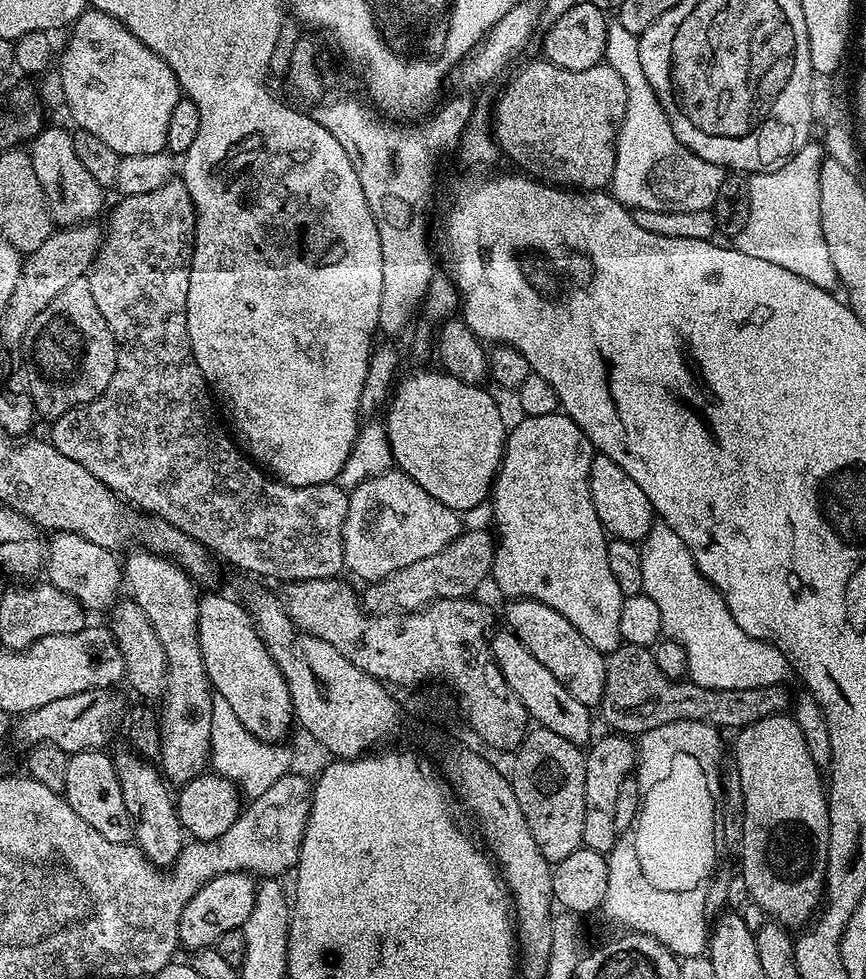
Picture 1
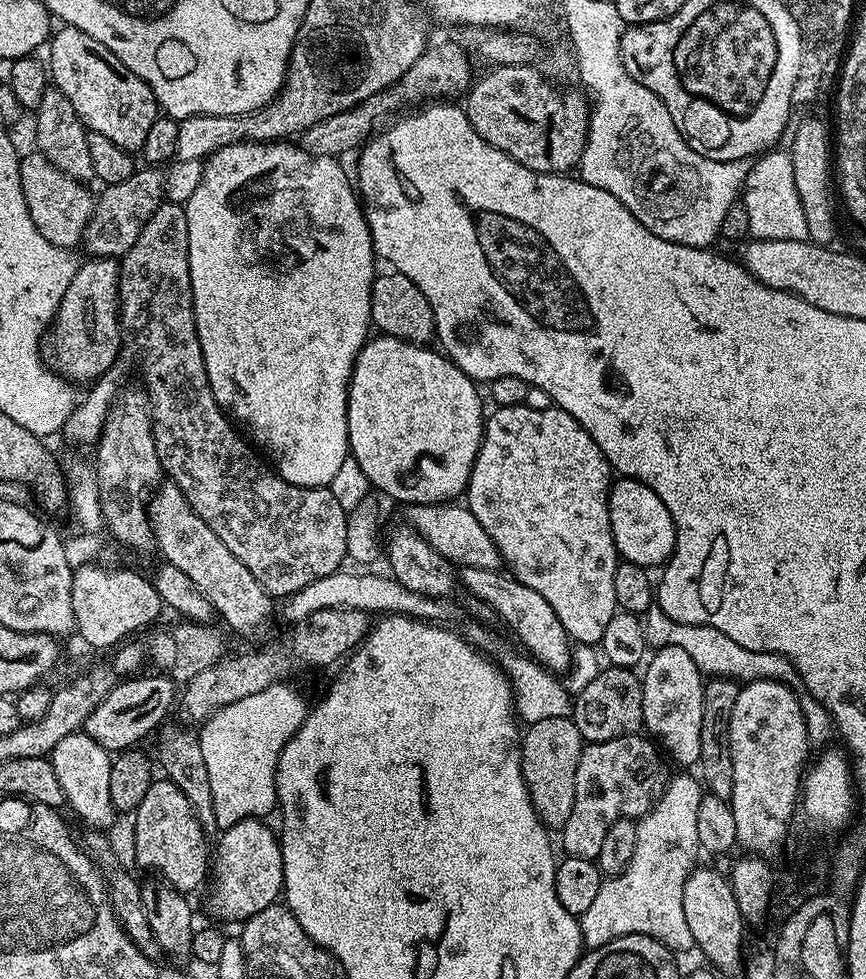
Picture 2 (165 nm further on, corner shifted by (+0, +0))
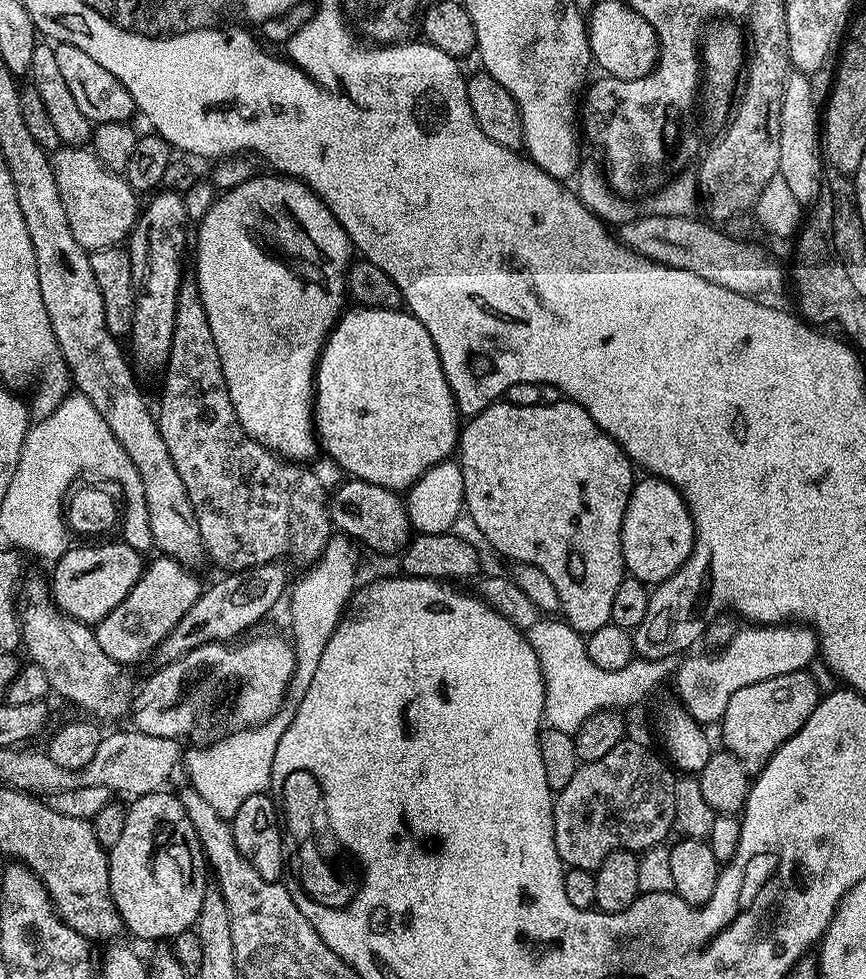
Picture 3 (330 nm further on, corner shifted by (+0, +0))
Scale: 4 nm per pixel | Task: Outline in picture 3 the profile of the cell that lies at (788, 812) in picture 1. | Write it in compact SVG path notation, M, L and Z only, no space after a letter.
M811 671L791 672L762 682L754 686L742 686L726 702L724 718L719 725L724 735L723 747L732 752L749 770L759 770L780 747L794 734L802 730L806 718L822 699L822 691L811 676Z

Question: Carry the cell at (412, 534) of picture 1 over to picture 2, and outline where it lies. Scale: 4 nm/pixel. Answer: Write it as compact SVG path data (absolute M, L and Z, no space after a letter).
M445 502L443 504L418 504L407 509L407 519L413 528L438 550L453 565L468 568L481 568L482 570L497 570L502 561L498 546L494 546L494 538L482 530L482 522L474 518L474 514L466 506L459 508L459 503Z

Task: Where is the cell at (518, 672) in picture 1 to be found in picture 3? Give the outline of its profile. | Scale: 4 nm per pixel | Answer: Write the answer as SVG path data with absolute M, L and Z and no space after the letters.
M355 478L345 481L345 484L337 486L336 493L331 493L328 501L328 515L333 525L357 545L365 544L372 552L403 552L413 531L405 508L405 497L399 491L383 488L374 482Z

